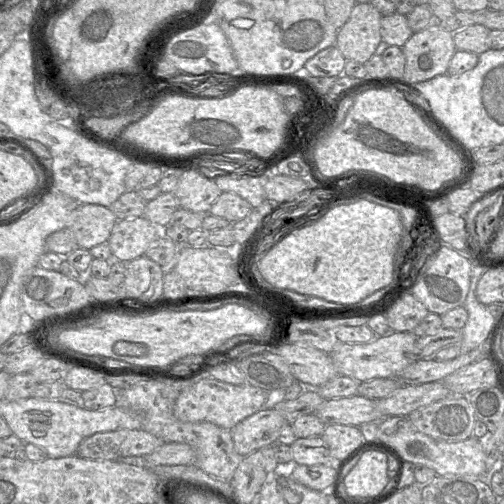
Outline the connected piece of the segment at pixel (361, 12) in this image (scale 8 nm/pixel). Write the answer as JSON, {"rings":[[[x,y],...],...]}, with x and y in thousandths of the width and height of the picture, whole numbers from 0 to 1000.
{"rings":[[[708,6],[687,46],[671,58],[665,91],[687,119],[726,125],[758,83],[756,26],[734,6]]]}

